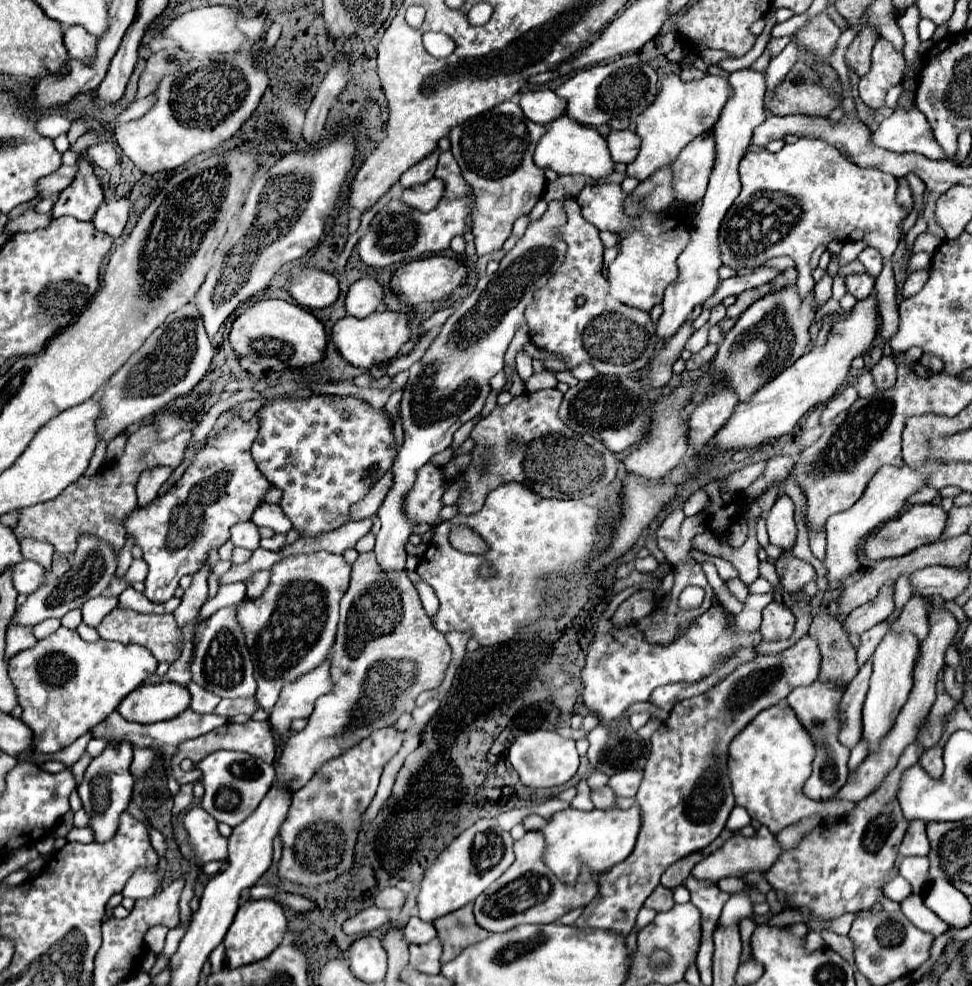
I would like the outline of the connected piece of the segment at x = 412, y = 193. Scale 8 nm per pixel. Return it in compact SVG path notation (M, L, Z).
M432 178L426 184L418 184L418 186L406 188L402 192L400 200L404 204L408 204L410 208L414 208L414 210L430 212L440 202L442 194L444 194L444 184L438 178Z

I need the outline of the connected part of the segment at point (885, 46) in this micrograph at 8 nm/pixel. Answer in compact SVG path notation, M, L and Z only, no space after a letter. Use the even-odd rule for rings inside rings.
M878 38L872 48L872 68L858 84L862 102L874 110L882 108L886 92L904 80L904 66L902 52L898 52L888 40Z

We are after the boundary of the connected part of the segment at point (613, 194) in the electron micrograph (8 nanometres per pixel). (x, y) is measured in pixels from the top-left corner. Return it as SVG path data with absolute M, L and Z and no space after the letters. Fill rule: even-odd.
M594 184L584 186L578 194L576 202L582 208L582 216L586 222L594 224L598 230L608 230L620 236L618 256L608 264L608 282L612 294L626 306L636 306L640 310L650 312L654 304L662 302L666 286L670 286L678 278L678 256L690 242L688 226L684 224L684 214L664 214L664 212L648 212L644 210L640 216L630 218L624 212L624 200L630 194L622 190L620 184Z

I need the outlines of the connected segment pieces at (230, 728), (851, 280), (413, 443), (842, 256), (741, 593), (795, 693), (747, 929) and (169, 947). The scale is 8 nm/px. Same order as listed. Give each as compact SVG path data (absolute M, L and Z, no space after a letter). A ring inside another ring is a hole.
M228 722L226 726L220 726L218 730L212 730L210 734L204 734L202 738L194 738L194 740L186 742L186 746L182 746L182 750L178 750L178 754L174 754L174 758L172 758L172 774L174 774L174 778L176 778L180 784L198 780L198 778L200 778L200 768L194 768L194 770L190 770L190 772L184 772L184 770L180 768L180 762L188 758L188 760L192 760L194 764L198 764L198 762L202 762L208 754L218 752L218 750L248 752L248 754L252 754L252 756L256 756L256 758L262 758L264 762L272 764L274 754L276 754L274 734L272 734L268 722L246 722L246 724L232 724L232 722Z
M850 274L846 276L846 288L850 294L862 300L874 292L874 278L870 274Z
M554 200L548 204L544 216L530 224L518 244L500 260L498 272L486 274L478 280L474 292L446 320L442 332L434 338L426 354L410 366L400 408L404 444L390 468L394 474L392 488L378 510L382 528L376 534L374 554L384 570L404 568L404 546L416 526L416 522L406 516L404 500L416 482L418 468L422 468L434 454L446 450L452 444L454 432L480 414L490 394L490 378L502 370L504 352L512 342L516 326L524 324L524 308L530 304L534 290L544 286L550 274L562 264L566 244L556 238L556 230L566 222L562 202L564 200Z
M846 242L844 248L842 248L842 252L838 254L838 262L840 262L840 266L846 266L848 262L856 260L858 254L860 254L864 248L866 248L864 242Z
M730 580L730 582L728 582L728 590L730 590L730 594L736 596L740 602L744 602L746 596L748 596L748 588L746 588L746 584L740 582L740 580Z
M816 680L810 686L800 686L798 690L792 690L786 698L788 706L794 710L796 718L800 720L800 724L806 728L806 732L810 734L812 742L814 742L814 750L816 756L812 760L812 774L804 784L804 794L812 800L828 800L832 798L838 788L842 788L846 784L848 778L848 756L850 750L846 746L840 744L838 734L840 734L840 702L844 696L842 686L836 686L834 682L820 682Z
M749 918L741 920L739 924L740 935L743 944L740 963L745 962L749 958L751 952L750 935L752 935L752 932L755 930L756 927L757 925Z
M188 920L188 922L184 922L182 926L176 926L176 928L168 930L168 936L166 936L166 946L164 946L164 950L162 950L162 952L166 952L166 956L172 956L172 954L176 952L176 948L178 948L178 944L180 944L182 936L186 934L188 926L190 926L190 920Z

